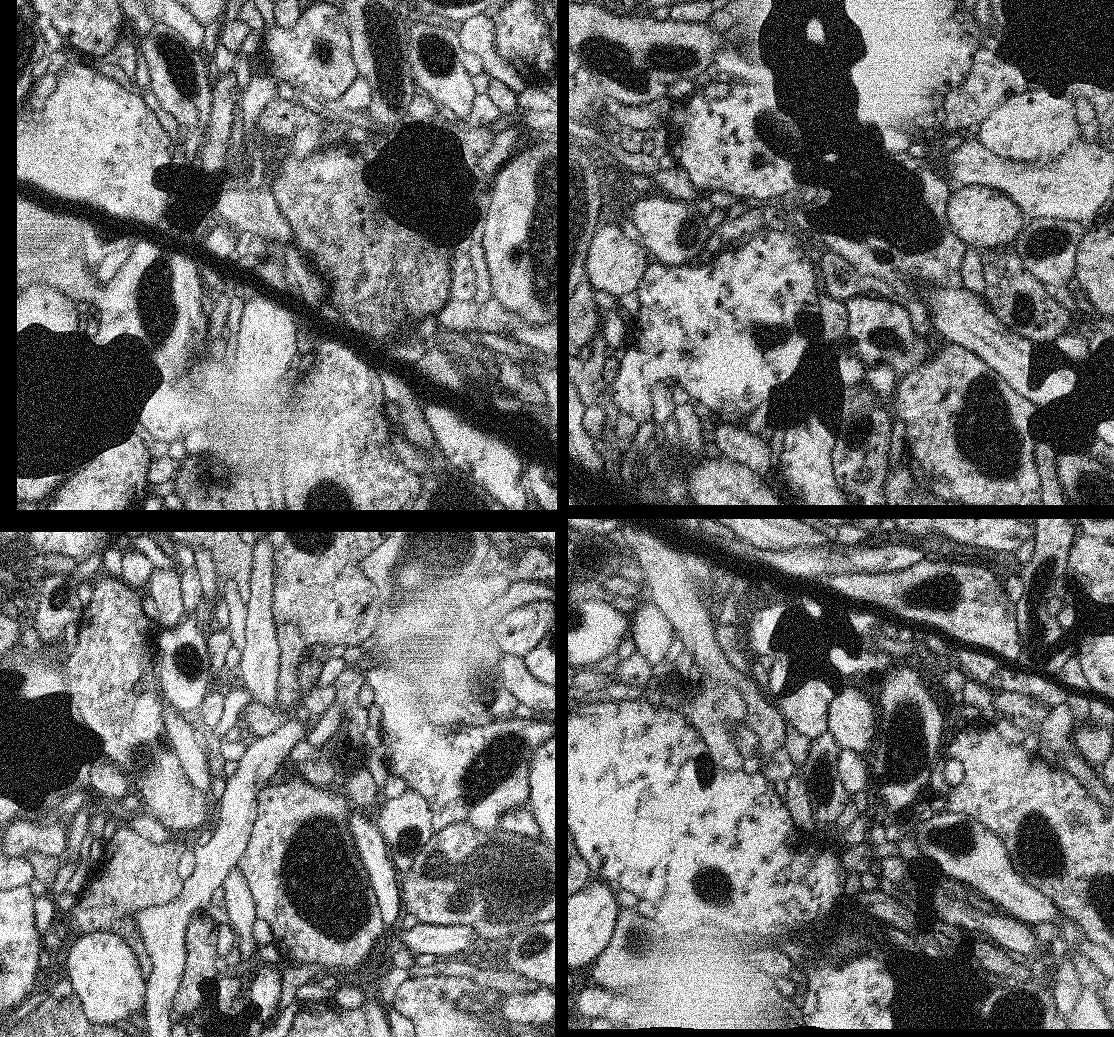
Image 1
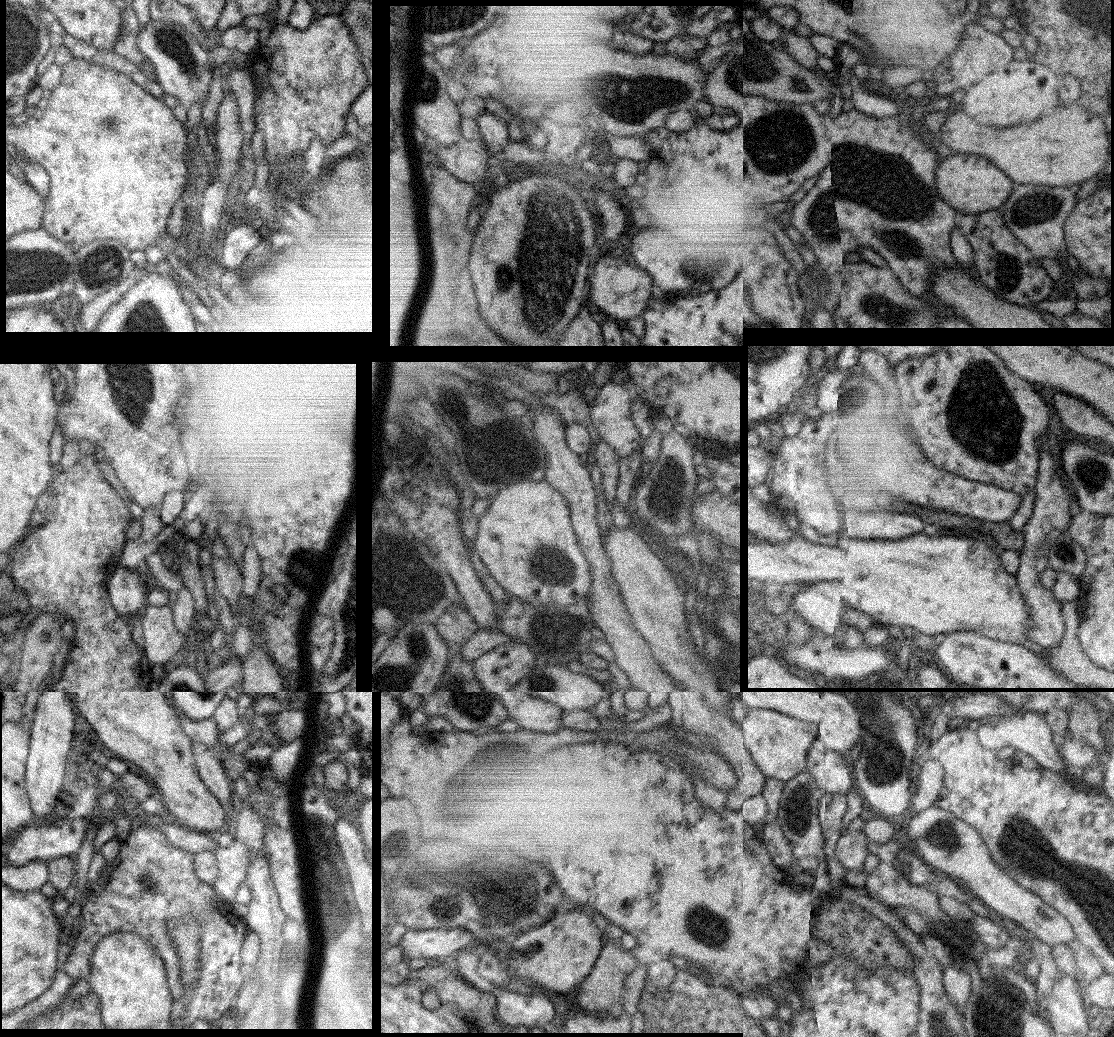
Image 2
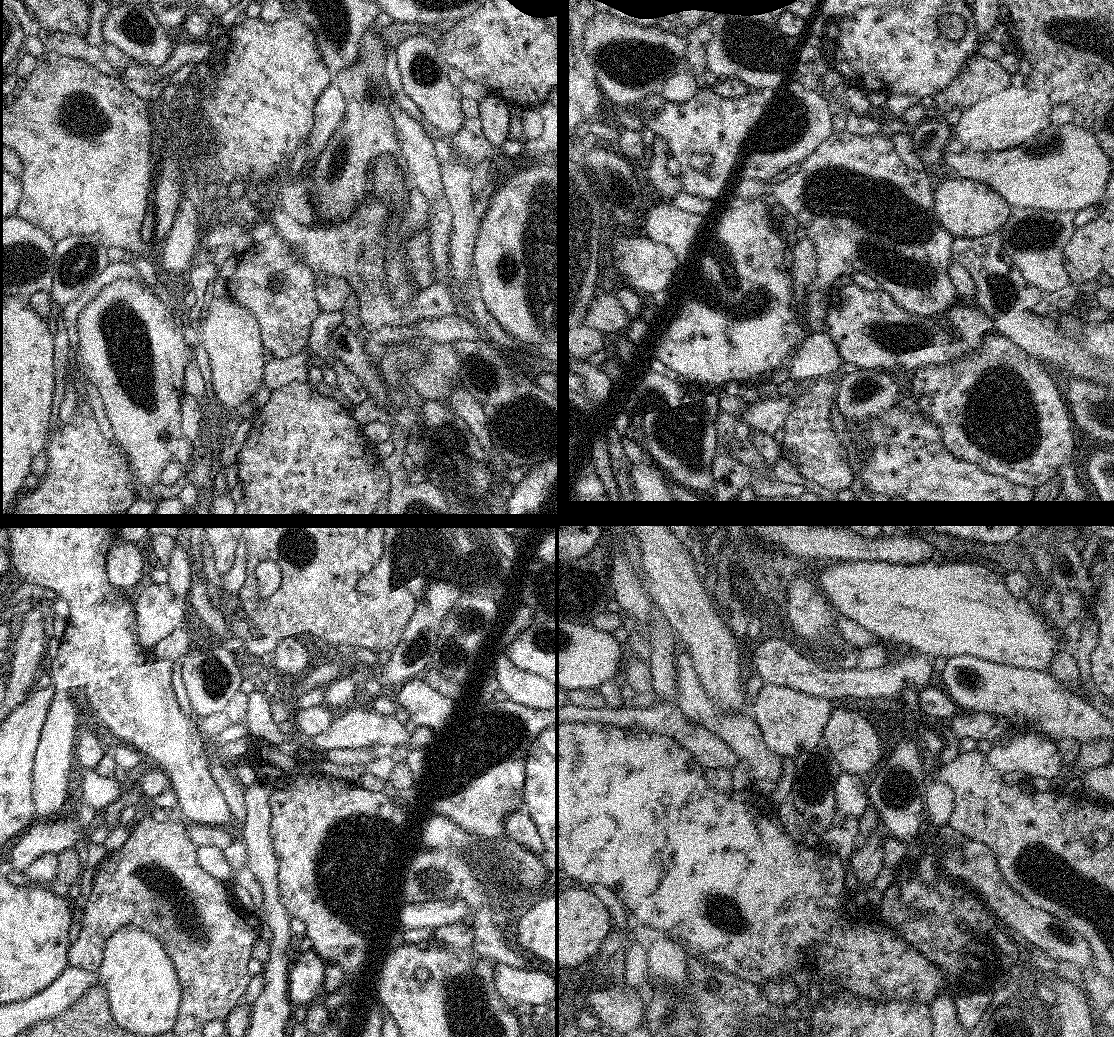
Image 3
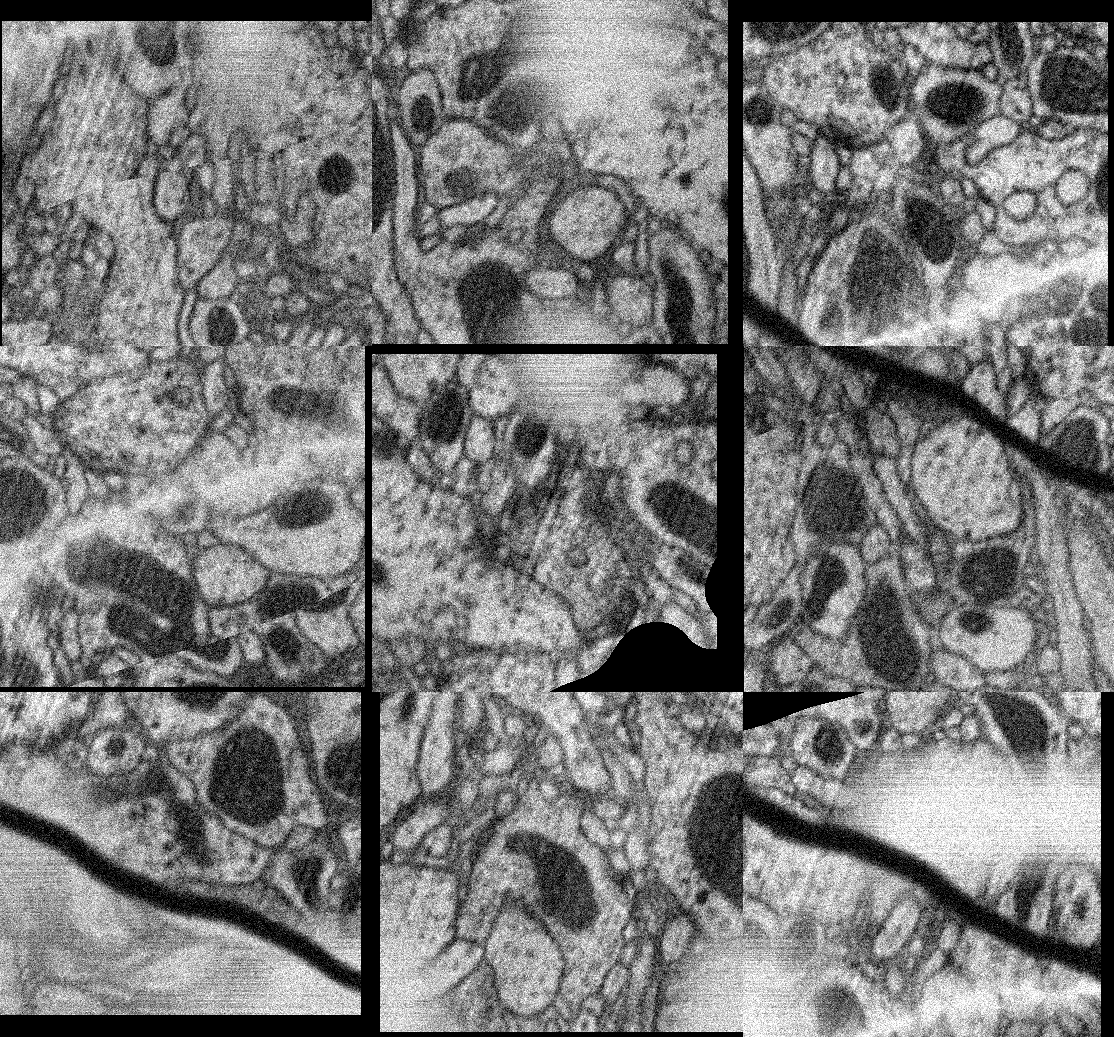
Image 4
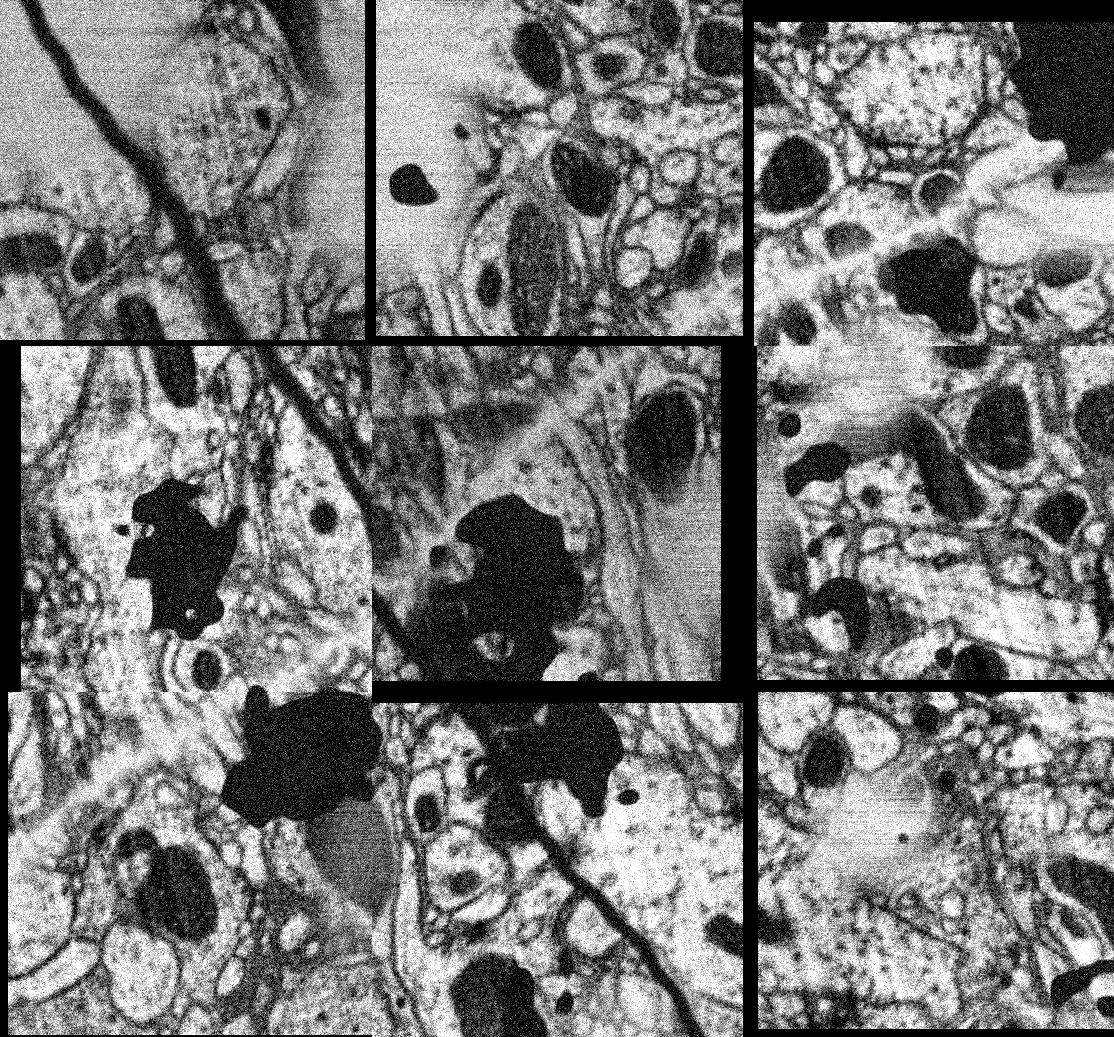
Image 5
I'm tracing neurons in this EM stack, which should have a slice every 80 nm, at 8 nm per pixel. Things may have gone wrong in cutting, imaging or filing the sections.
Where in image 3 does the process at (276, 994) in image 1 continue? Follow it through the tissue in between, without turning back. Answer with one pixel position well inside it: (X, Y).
(307, 979)

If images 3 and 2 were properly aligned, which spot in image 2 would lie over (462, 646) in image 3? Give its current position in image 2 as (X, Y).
(396, 665)

